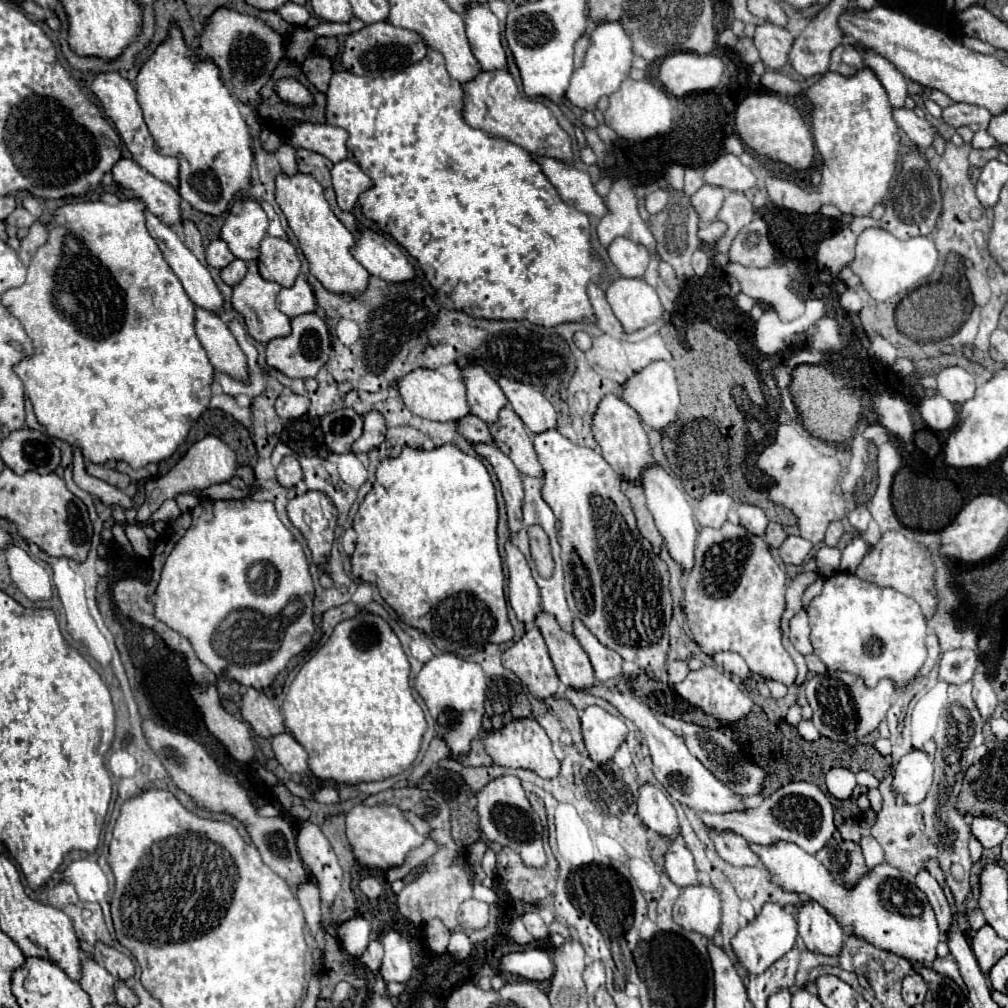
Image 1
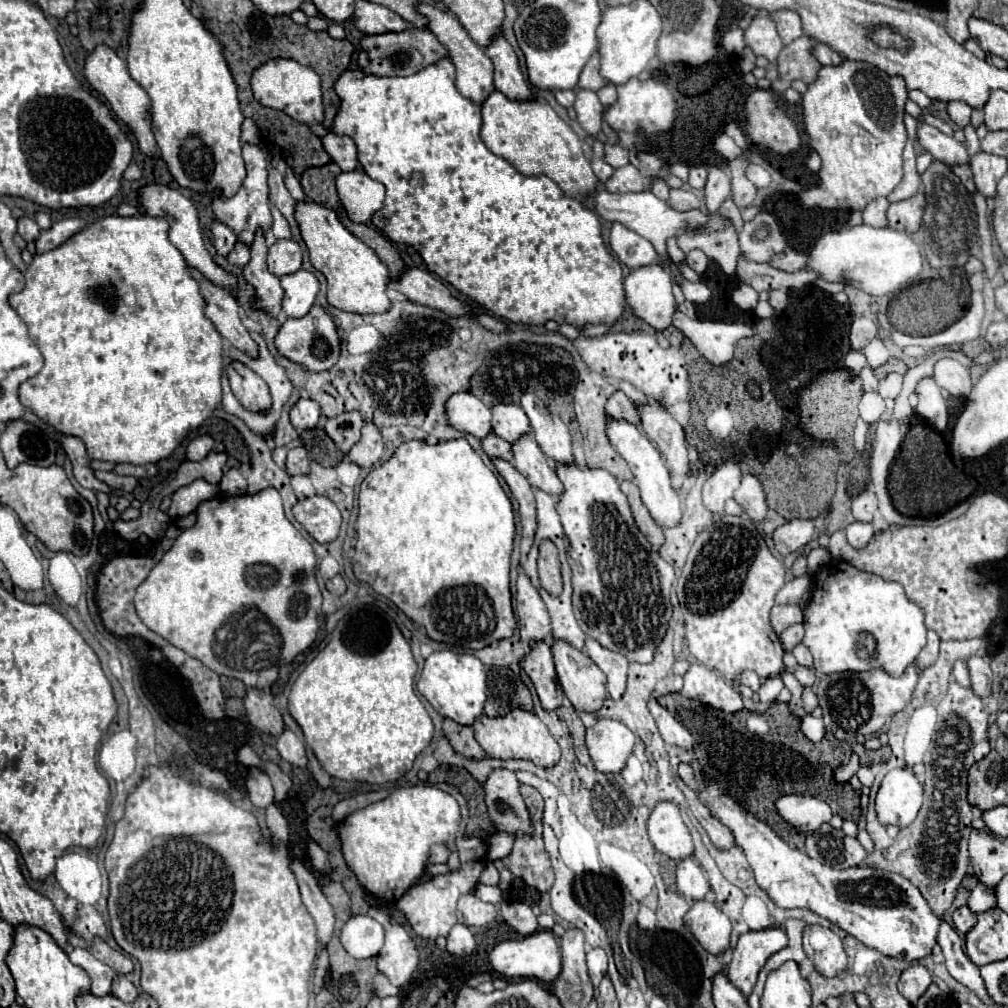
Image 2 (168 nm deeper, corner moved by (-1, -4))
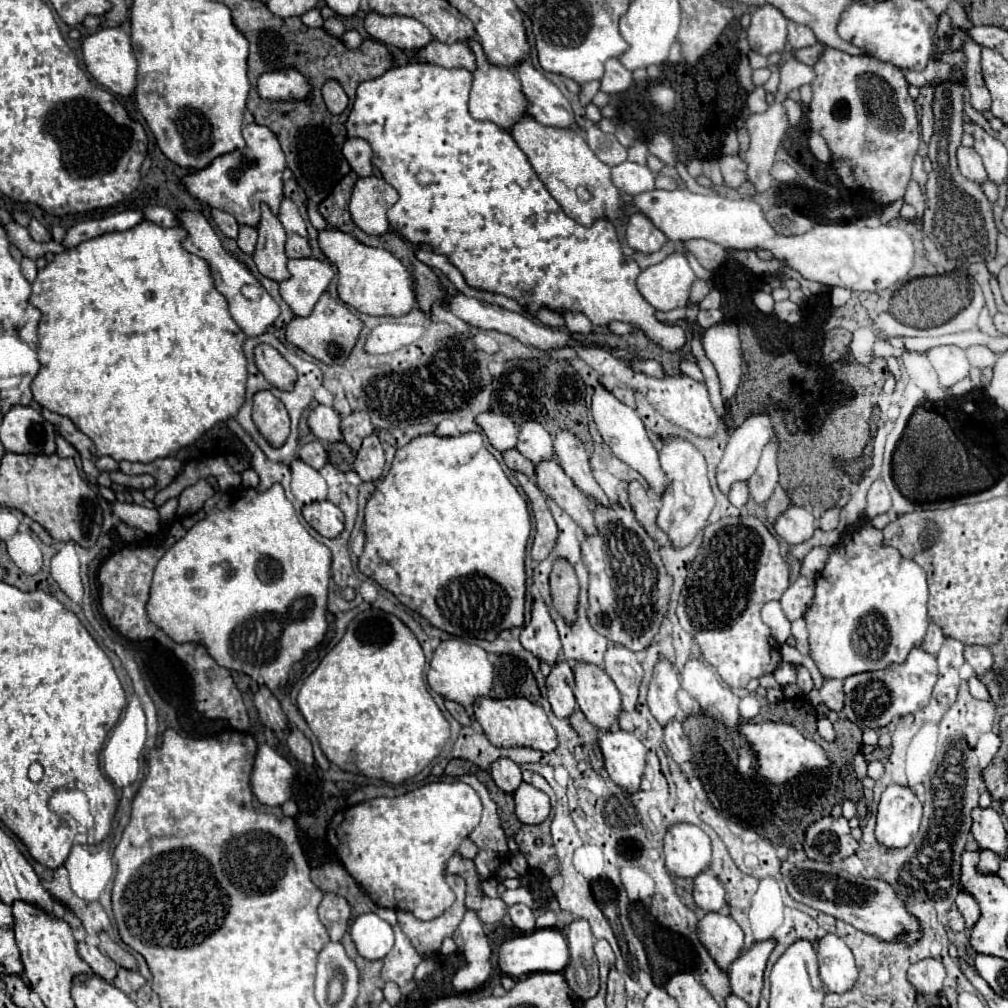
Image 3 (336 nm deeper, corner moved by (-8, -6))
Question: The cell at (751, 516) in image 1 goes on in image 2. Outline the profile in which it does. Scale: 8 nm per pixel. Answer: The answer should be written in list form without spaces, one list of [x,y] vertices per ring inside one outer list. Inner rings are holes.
[[[747,474],[741,482],[741,486],[735,492],[735,502],[745,510],[745,514],[753,522],[763,522],[767,514],[767,504],[765,504],[765,492],[761,488],[761,482]]]

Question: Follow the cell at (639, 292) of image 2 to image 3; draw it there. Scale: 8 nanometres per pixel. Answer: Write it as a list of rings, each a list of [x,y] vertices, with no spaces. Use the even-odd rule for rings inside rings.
[[[674,252],[640,272],[638,290],[656,310],[668,312],[688,302],[694,280],[696,276],[688,266],[686,252]]]

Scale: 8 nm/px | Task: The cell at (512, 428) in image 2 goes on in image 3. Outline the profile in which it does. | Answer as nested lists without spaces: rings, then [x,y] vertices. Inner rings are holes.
[[[526,422],[520,428],[516,450],[520,454],[524,454],[530,462],[538,464],[538,462],[554,456],[552,436],[538,422]]]

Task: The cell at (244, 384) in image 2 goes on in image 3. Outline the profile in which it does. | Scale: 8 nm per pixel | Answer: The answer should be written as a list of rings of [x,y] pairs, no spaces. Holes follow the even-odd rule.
[[[262,390],[254,396],[254,410],[252,410],[254,424],[258,426],[260,434],[270,442],[270,446],[280,448],[288,434],[290,434],[290,418],[286,406],[268,390]]]

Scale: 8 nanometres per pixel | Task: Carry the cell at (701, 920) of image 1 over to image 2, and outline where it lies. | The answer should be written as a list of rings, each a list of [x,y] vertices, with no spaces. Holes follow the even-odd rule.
[[[695,900],[685,914],[687,930],[699,940],[699,944],[711,952],[719,954],[729,946],[731,922],[729,918],[709,900]]]

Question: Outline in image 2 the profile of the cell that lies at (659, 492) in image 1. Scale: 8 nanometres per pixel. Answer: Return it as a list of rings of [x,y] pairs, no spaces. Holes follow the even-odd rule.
[[[609,420],[607,422],[607,436],[611,440],[611,444],[617,448],[617,452],[627,460],[635,484],[641,490],[641,500],[647,506],[647,510],[651,512],[651,518],[661,526],[661,528],[675,528],[681,524],[681,516],[683,516],[683,508],[681,508],[681,498],[675,492],[675,488],[671,488],[671,478],[667,472],[667,466],[659,454],[659,450],[655,448],[655,444],[649,440],[649,436],[645,432],[641,432],[637,426],[629,424],[629,422],[617,422],[617,420]]]

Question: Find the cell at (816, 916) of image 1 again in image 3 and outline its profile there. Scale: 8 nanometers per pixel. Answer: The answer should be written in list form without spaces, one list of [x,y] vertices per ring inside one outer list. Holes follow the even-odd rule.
[[[826,934],[822,940],[818,940],[816,952],[820,962],[820,980],[824,982],[826,990],[836,994],[852,990],[858,980],[858,968],[850,948],[842,942],[842,938]]]

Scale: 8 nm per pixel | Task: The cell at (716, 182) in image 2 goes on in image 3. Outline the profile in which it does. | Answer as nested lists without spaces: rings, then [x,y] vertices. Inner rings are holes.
[[[740,154],[722,156],[720,168],[722,168],[724,184],[728,188],[738,188],[742,182],[746,182],[746,160]]]

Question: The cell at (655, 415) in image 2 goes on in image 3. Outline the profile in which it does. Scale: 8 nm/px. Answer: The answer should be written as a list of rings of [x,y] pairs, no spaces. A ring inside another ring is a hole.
[[[668,438],[660,450],[660,466],[666,474],[668,486],[660,496],[656,524],[668,534],[674,548],[684,548],[696,538],[698,532],[706,528],[708,516],[714,508],[714,492],[706,474],[706,460],[688,440]]]

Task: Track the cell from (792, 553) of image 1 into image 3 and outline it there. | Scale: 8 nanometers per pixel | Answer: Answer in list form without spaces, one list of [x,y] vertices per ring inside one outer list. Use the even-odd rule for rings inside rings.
[[[790,504],[788,510],[778,516],[778,520],[774,524],[774,530],[788,544],[800,544],[814,534],[814,530],[816,530],[814,516],[806,508]]]

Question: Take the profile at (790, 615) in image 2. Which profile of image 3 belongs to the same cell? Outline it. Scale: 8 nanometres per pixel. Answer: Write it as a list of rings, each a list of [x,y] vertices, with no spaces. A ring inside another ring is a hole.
[[[802,618],[796,620],[796,622],[792,622],[792,634],[796,638],[796,650],[800,654],[808,654],[810,652],[808,650],[808,630],[806,630],[806,624],[804,624]]]

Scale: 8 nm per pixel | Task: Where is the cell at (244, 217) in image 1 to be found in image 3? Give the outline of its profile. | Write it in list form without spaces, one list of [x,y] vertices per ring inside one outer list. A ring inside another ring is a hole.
[[[246,124],[242,130],[246,146],[222,158],[214,158],[206,170],[192,170],[182,178],[184,188],[198,200],[206,202],[212,208],[220,208],[236,218],[238,224],[258,226],[260,222],[260,204],[266,202],[274,214],[278,214],[282,198],[282,172],[286,168],[286,158],[280,148],[276,134],[268,126]]]

